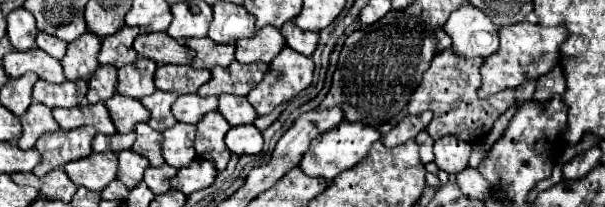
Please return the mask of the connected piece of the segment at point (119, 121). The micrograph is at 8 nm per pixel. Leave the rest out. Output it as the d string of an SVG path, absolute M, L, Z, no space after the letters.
M117 93L105 105L117 133L129 133L133 131L135 123L145 123L149 119L149 111L141 105L141 101L133 101L133 97L121 97Z

